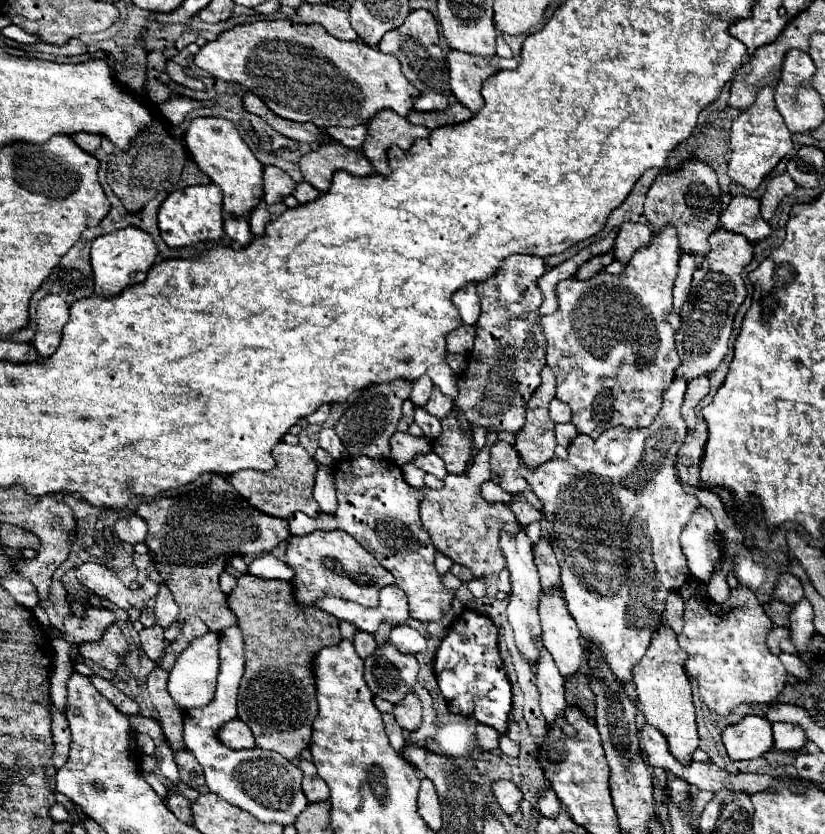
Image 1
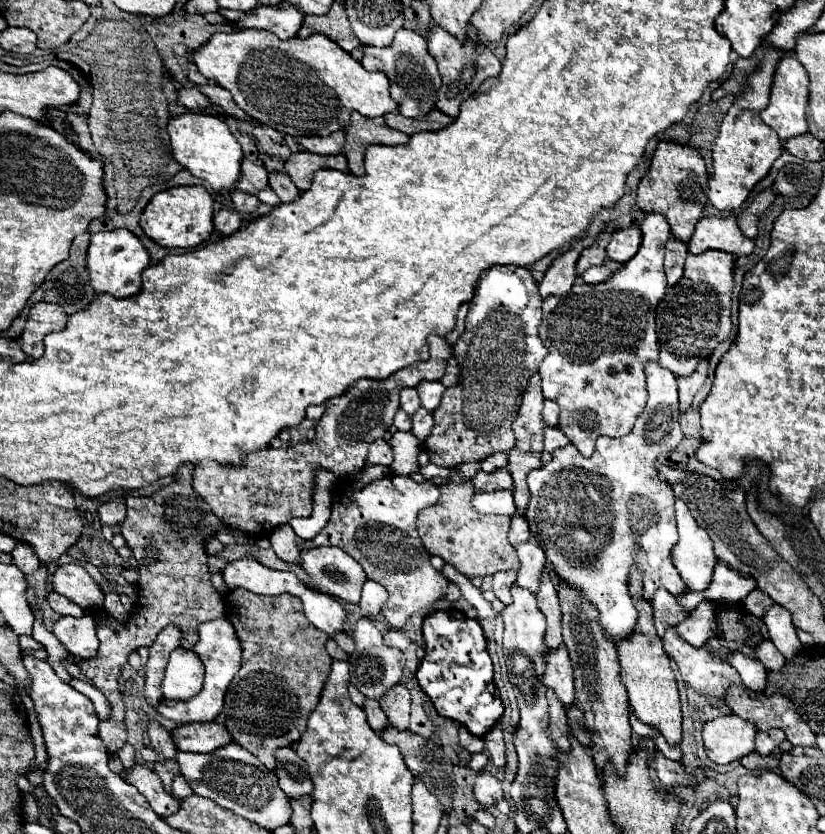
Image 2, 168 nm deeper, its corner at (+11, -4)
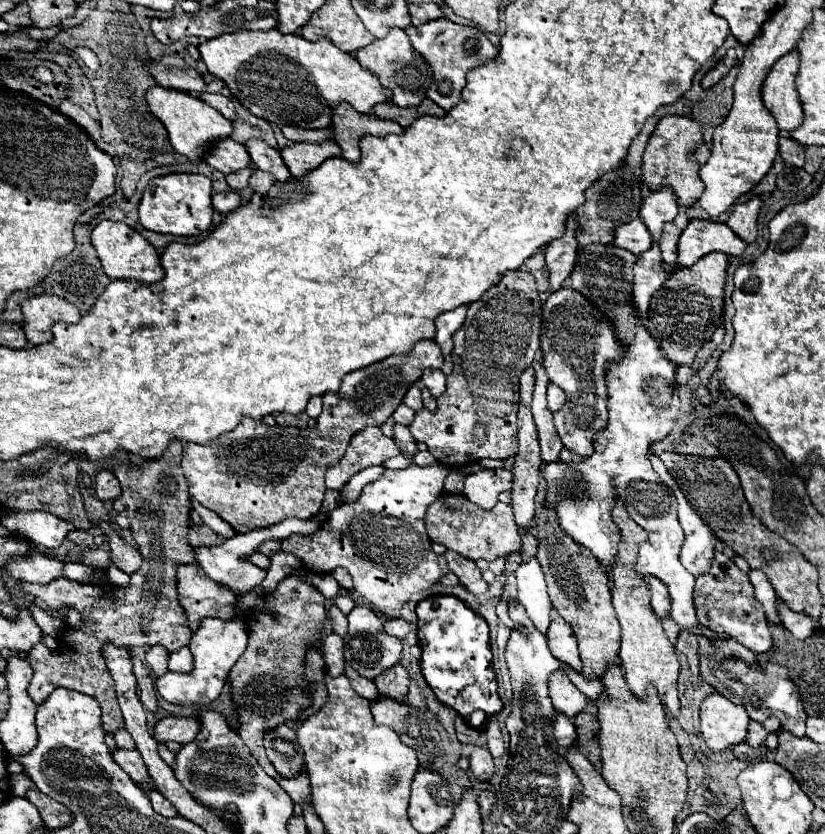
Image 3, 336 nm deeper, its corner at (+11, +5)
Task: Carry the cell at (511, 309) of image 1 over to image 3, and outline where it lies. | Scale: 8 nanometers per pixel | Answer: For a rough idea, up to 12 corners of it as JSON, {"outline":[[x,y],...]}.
{"outline":[[506,271],[468,305],[436,413],[410,431],[438,463],[516,455],[518,377],[540,293]]}

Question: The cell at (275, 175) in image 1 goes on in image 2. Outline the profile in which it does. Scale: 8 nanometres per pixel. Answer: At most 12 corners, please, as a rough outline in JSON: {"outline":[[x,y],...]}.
{"outline":[[244,158],[238,190],[258,194],[268,186],[268,172]]}

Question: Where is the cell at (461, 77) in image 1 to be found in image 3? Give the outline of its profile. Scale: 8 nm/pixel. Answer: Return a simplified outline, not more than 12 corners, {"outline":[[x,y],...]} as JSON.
{"outline":[[444,17],[406,29],[446,111],[470,69],[498,53],[482,29]]}

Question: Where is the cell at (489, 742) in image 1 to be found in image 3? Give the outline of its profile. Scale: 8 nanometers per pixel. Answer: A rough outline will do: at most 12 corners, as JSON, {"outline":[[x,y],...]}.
{"outline":[[456,717],[456,733],[460,743],[478,743],[478,729]]}

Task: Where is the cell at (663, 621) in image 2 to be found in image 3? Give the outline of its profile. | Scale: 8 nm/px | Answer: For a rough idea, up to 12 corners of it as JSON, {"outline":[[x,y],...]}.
{"outline":[[646,577],[652,593],[652,609],[660,619],[672,611],[668,587],[654,577]]}

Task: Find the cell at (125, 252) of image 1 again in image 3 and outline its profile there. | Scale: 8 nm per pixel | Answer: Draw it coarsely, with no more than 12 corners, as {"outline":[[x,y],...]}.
{"outline":[[100,221],[92,245],[110,279],[156,283],[158,251],[132,227]]}

